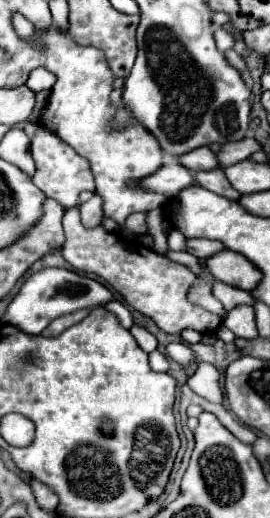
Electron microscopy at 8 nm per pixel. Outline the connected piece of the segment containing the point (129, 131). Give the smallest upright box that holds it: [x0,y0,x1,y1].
[38,27,168,231]

